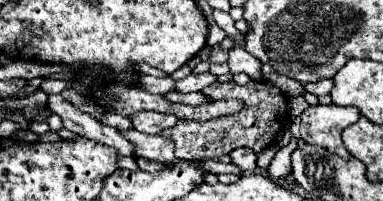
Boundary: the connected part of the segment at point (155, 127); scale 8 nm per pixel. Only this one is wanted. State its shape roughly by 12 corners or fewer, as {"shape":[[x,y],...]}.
{"shape":[[135,113],[133,127],[147,135],[177,125],[177,117],[165,113]]}

